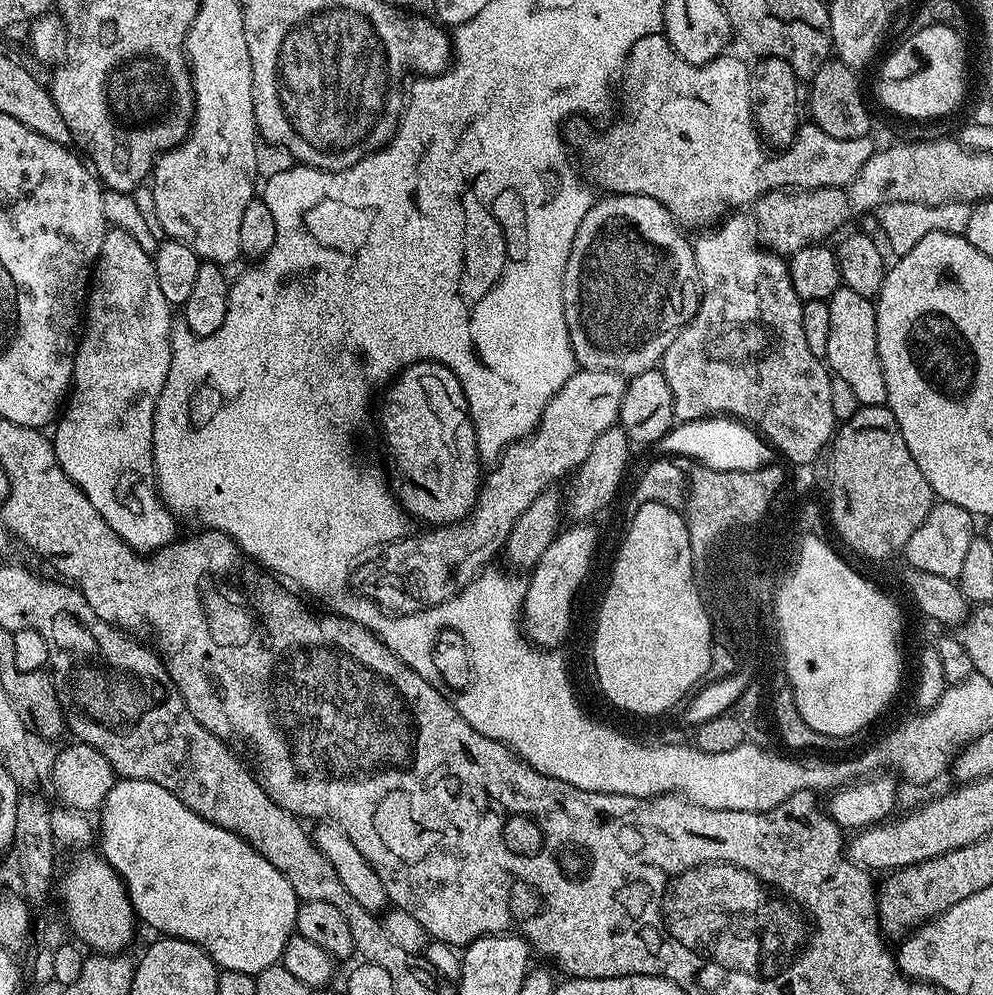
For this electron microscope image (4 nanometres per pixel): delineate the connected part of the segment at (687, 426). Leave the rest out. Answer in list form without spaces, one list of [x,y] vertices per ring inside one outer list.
[[[725,416],[683,421],[658,442],[658,448],[665,455],[696,460],[716,470],[760,469],[773,463],[776,458],[772,446],[754,428],[743,421]]]

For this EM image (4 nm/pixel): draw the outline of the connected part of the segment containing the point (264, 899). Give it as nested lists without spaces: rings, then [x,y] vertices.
[[[117,779],[110,794],[106,794],[104,803],[98,809],[99,816],[98,842],[100,838],[100,848],[104,851],[101,852],[103,859],[107,860],[108,865],[123,878],[132,903],[132,911],[135,912],[136,919],[141,925],[149,924],[161,937],[173,936],[179,940],[194,942],[202,950],[206,950],[206,954],[216,964],[217,969],[226,972],[238,970],[242,974],[257,976],[262,970],[280,963],[280,955],[284,953],[286,942],[296,932],[298,898],[294,894],[290,882],[286,882],[282,873],[257,848],[252,847],[249,841],[243,840],[238,834],[234,834],[222,826],[214,826],[214,822],[194,814],[194,810],[190,810],[190,806],[178,802],[178,798],[174,798],[174,794],[170,794],[170,790],[162,790],[162,786],[158,786],[158,782]]]

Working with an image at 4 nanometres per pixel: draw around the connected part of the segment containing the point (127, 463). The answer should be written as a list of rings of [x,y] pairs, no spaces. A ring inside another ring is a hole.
[[[109,227],[104,233],[102,250],[96,259],[94,269],[95,283],[91,285],[90,295],[86,300],[86,327],[79,337],[76,345],[76,361],[72,371],[72,386],[70,395],[63,405],[62,411],[58,416],[58,423],[55,425],[56,436],[51,437],[52,448],[56,452],[56,462],[60,468],[69,476],[73,482],[84,491],[88,499],[89,509],[101,516],[103,523],[112,533],[118,534],[127,542],[135,552],[141,554],[151,554],[158,548],[165,548],[166,545],[177,539],[176,520],[171,508],[160,499],[160,494],[156,486],[156,467],[152,461],[152,431],[154,430],[154,410],[158,402],[158,394],[162,394],[162,386],[170,374],[170,362],[172,361],[172,326],[174,323],[173,305],[166,302],[162,290],[158,287],[158,274],[154,274],[153,254],[147,253],[126,232],[124,229]]]

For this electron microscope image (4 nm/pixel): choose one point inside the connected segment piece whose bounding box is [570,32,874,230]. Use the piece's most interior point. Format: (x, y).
(686, 137)

